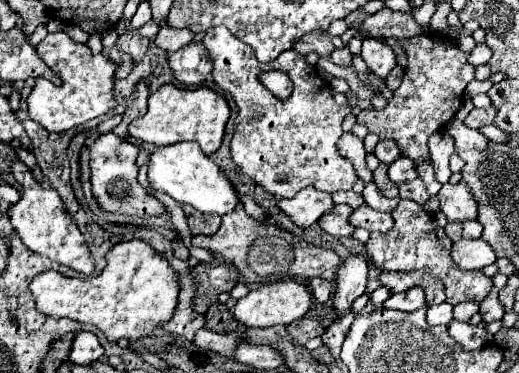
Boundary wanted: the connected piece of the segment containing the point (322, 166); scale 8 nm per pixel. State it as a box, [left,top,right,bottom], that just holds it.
[202,26,358,198]

